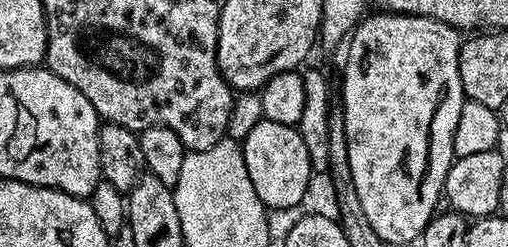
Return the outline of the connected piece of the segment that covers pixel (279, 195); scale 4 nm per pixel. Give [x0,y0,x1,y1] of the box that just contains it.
[241,119,313,211]

